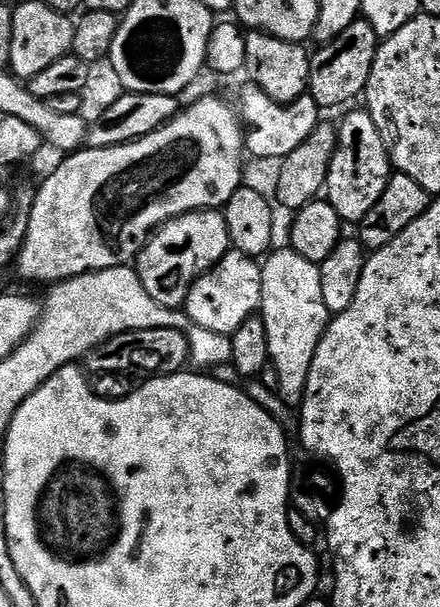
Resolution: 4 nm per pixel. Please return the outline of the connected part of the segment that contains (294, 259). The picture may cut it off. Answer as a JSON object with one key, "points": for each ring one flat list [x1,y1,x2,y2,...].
{"points":[[289,248,272,250,263,259,260,271,262,300,258,314,266,324,266,341,270,344,269,363,278,368,278,388,275,393,286,405,300,408,304,405,314,352,318,352,318,344,330,321,326,300,322,296,320,267]]}

